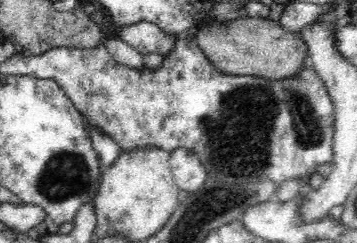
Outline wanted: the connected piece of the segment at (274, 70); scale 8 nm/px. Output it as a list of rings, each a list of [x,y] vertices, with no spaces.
[[[246,17],[228,24],[204,25],[196,34],[206,58],[226,74],[264,77],[273,81],[296,76],[308,58],[309,47],[300,33],[285,31],[279,19]]]

